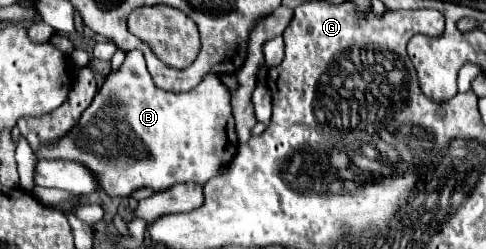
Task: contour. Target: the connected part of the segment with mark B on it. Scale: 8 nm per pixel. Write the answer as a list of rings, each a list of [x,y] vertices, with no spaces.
[[[129,51],[125,63],[115,75],[109,75],[103,87],[97,91],[91,107],[85,109],[77,125],[57,141],[43,145],[35,151],[37,159],[65,159],[81,161],[87,169],[97,173],[101,191],[109,197],[127,197],[129,193],[149,187],[153,191],[165,191],[177,183],[199,183],[205,185],[223,167],[227,167],[237,155],[237,133],[231,115],[231,97],[217,75],[205,75],[201,83],[187,93],[167,93],[157,89],[145,67],[141,51]]]

